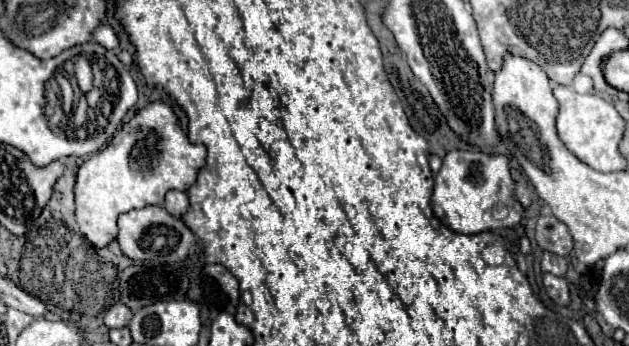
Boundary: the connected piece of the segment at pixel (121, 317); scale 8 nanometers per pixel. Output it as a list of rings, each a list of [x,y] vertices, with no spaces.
[[[118,302],[112,308],[108,308],[108,312],[104,314],[104,324],[108,328],[124,328],[128,326],[130,316],[132,316],[132,310],[126,308],[122,302]]]

